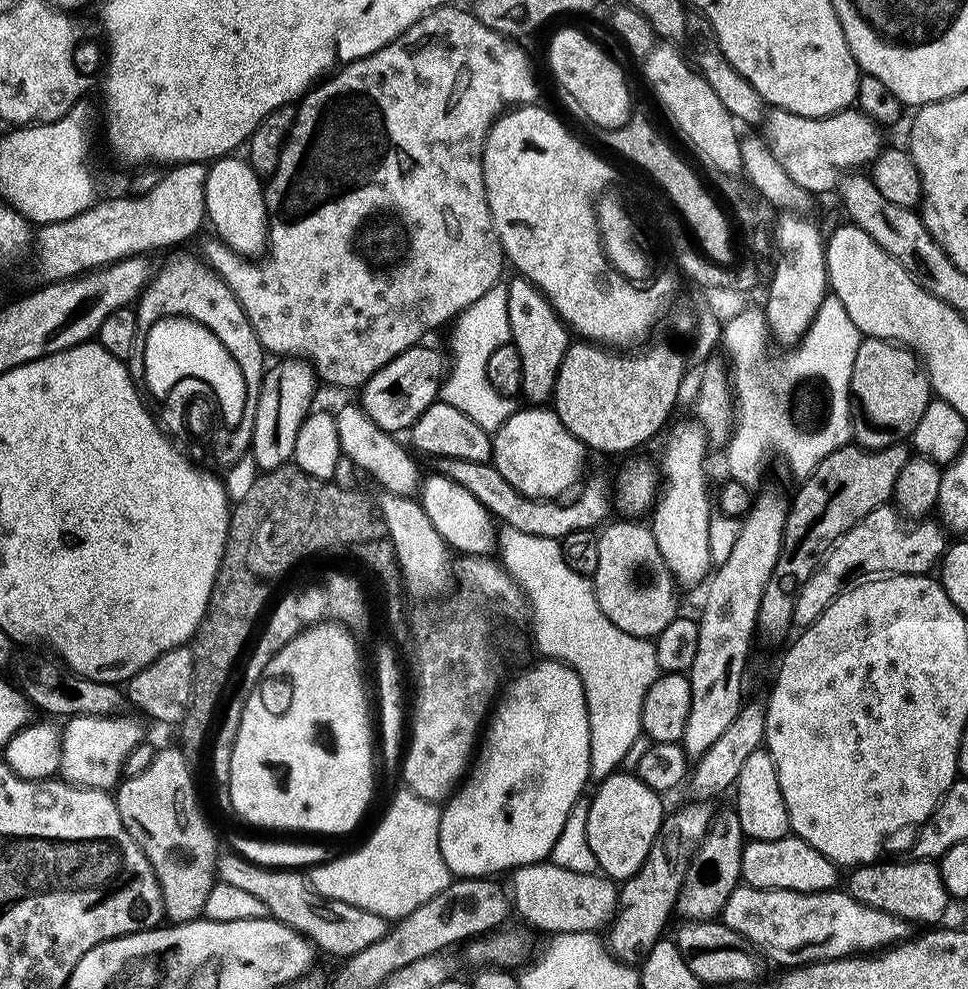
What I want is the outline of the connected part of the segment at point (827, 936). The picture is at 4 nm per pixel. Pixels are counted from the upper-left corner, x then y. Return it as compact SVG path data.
M741 886L730 894L730 902L726 902L722 913L722 922L760 949L771 963L773 960L776 964L784 964L780 966L875 954L910 936L908 921L886 914L886 910L874 910L844 890L795 892Z

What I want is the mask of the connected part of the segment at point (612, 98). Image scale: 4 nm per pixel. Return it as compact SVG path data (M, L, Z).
M560 28L548 44L548 68L556 84L584 111L592 124L603 130L621 128L634 115L632 92L620 64L607 56L590 37L576 28Z

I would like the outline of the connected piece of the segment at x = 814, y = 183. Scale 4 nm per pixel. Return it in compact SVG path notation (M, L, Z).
M778 108L767 113L767 124L769 151L799 188L813 194L831 188L833 191L845 174L863 169L863 164L871 165L886 144L881 125L859 110L835 112L833 116L803 116Z

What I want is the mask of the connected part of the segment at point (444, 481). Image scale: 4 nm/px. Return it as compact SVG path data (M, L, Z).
M425 475L418 489L418 499L430 522L434 522L434 530L442 534L449 549L466 556L486 556L493 551L491 548L496 544L497 525L486 506L478 502L475 491L469 485L467 488L448 476Z

